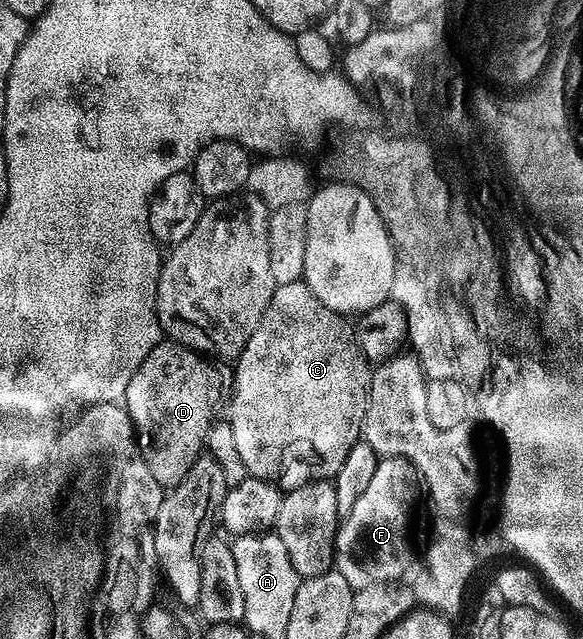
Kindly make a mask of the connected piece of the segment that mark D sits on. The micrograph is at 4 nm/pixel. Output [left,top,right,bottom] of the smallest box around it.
[125,341,219,489]

